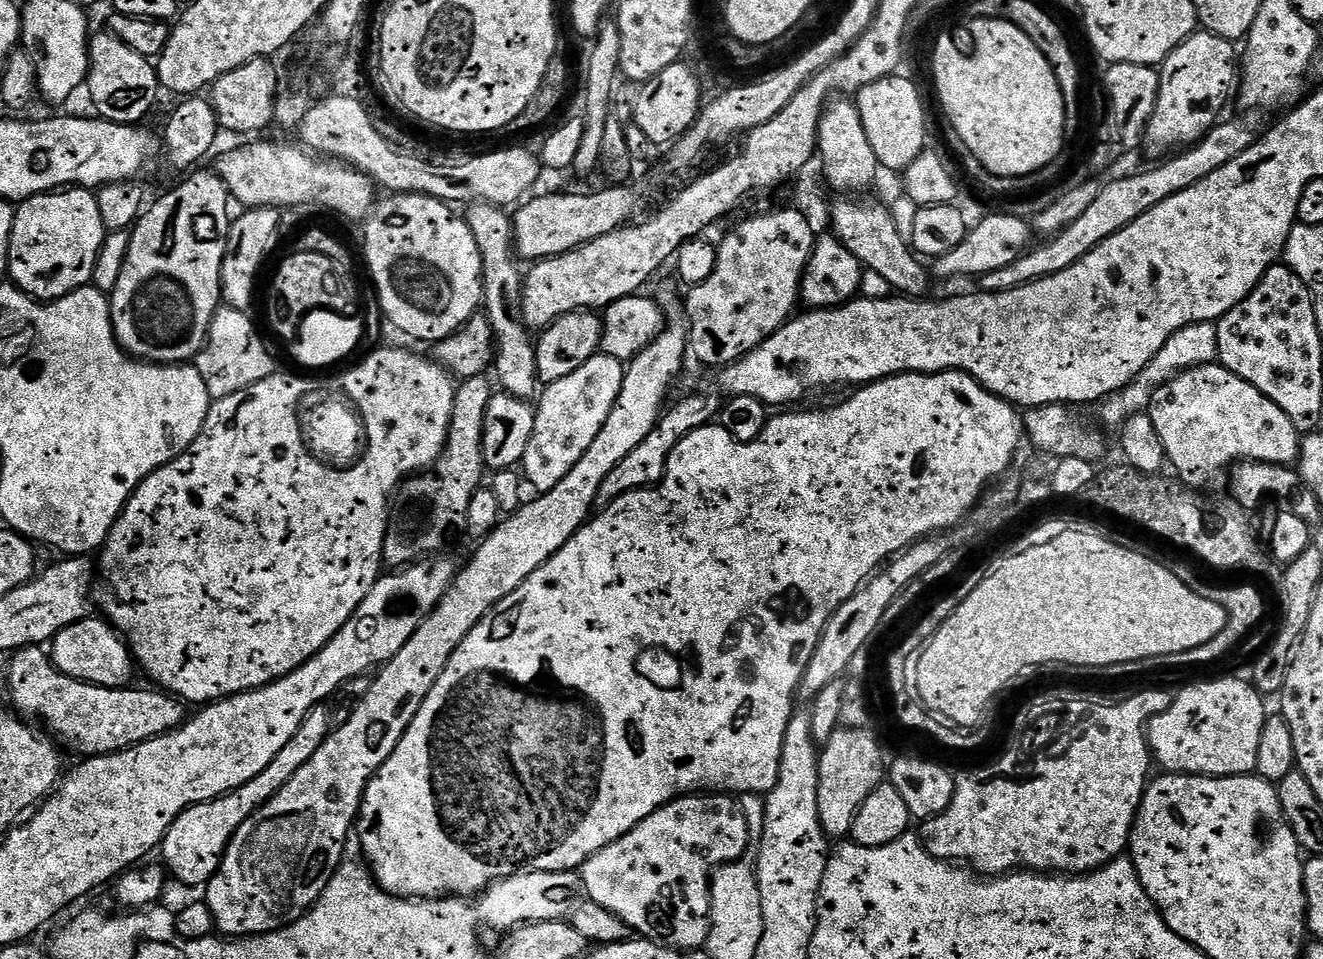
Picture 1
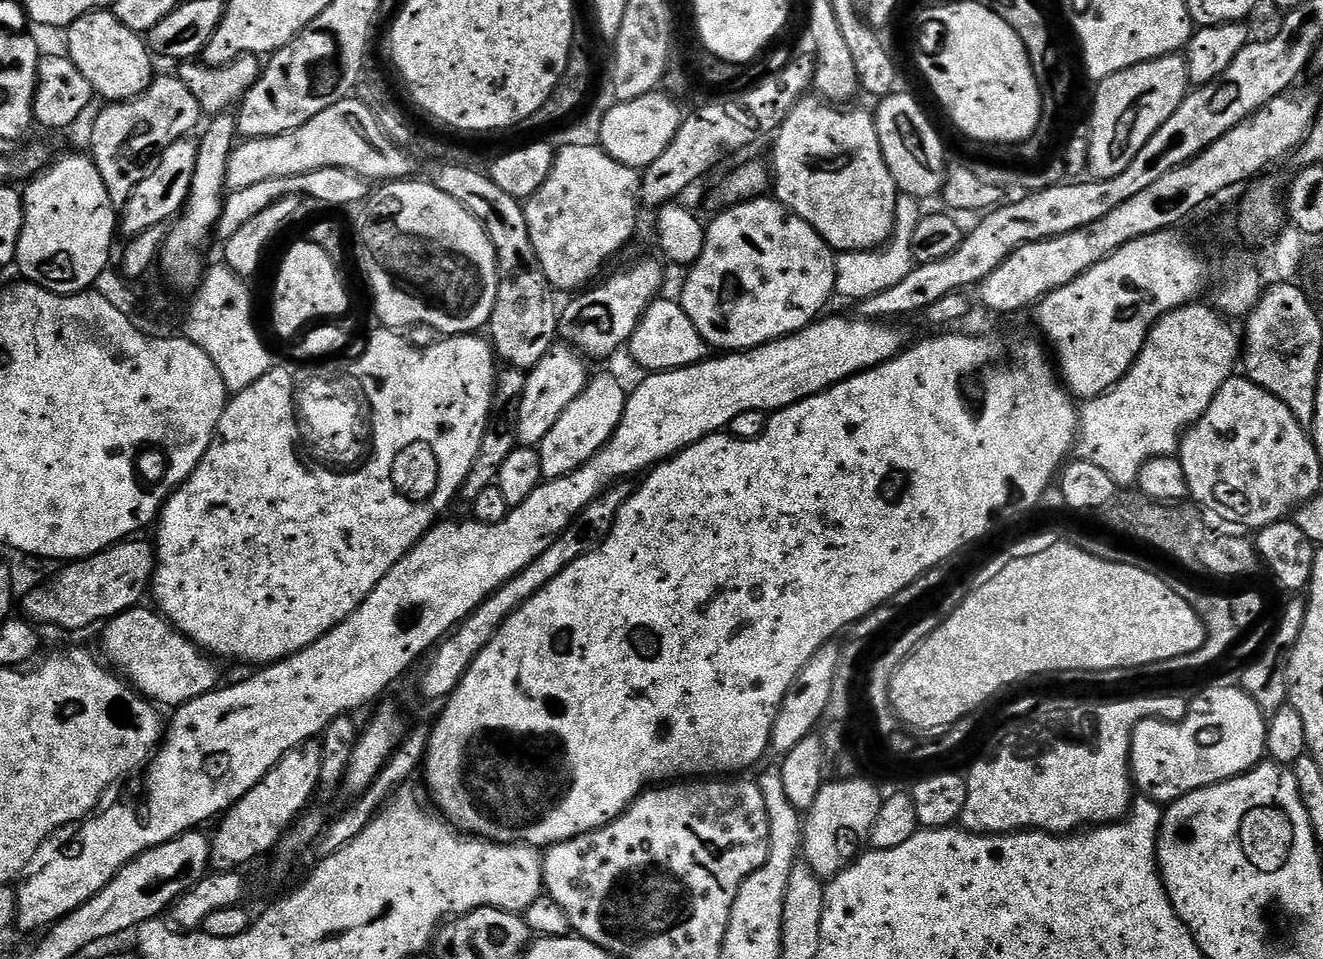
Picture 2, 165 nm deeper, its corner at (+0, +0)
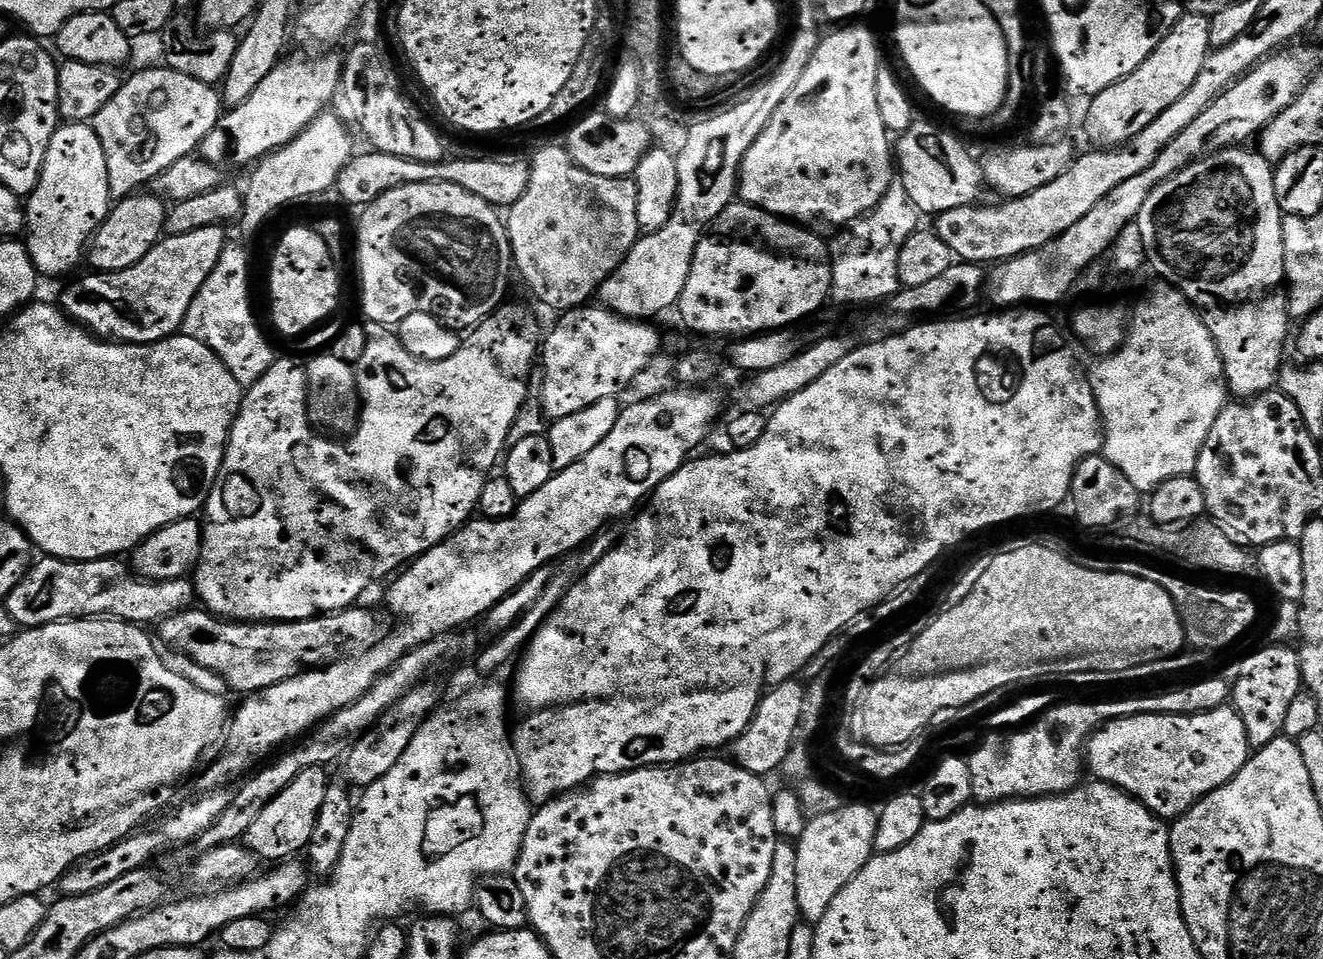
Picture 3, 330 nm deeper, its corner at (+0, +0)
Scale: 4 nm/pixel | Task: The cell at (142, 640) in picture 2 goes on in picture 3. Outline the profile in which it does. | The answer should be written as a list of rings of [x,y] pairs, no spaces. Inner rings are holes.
[[[193,606],[160,621],[158,640],[161,645],[169,644],[185,652],[198,667],[221,676],[239,694],[255,694],[264,688],[278,686],[278,682],[286,682],[286,678],[294,678],[299,672],[323,668],[326,664],[335,664],[337,660],[370,650],[379,640],[384,639],[386,627],[383,622],[370,609],[360,607],[345,608],[342,612],[327,612],[325,616],[298,622],[249,622],[226,620],[212,615],[203,607]]]

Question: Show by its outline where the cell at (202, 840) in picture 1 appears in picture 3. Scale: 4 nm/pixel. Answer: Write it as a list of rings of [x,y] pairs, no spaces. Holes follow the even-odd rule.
[[[311,768],[302,770],[298,778],[262,814],[258,814],[258,822],[246,830],[243,838],[244,847],[251,850],[261,861],[283,862],[297,854],[303,853],[311,842],[311,835],[314,834],[315,823],[318,821],[318,814],[322,808],[323,799],[326,797],[326,790],[330,783],[329,773],[323,768]]]

